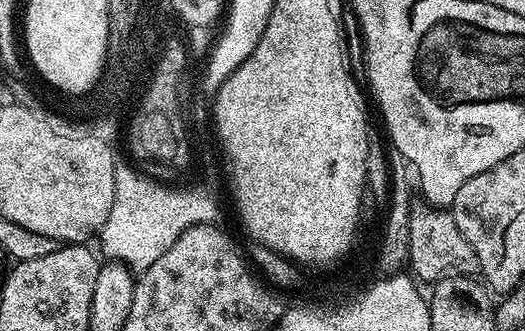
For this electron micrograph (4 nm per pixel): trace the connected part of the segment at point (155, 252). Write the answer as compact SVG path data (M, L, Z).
M120 163L116 167L113 206L103 231L97 236L108 261L141 274L153 266L153 262L157 262L157 258L161 258L161 254L165 254L165 250L169 250L185 230L194 224L210 224L216 219L215 204L209 197L199 192L186 192L183 188L170 188L169 185L143 175L127 164Z

